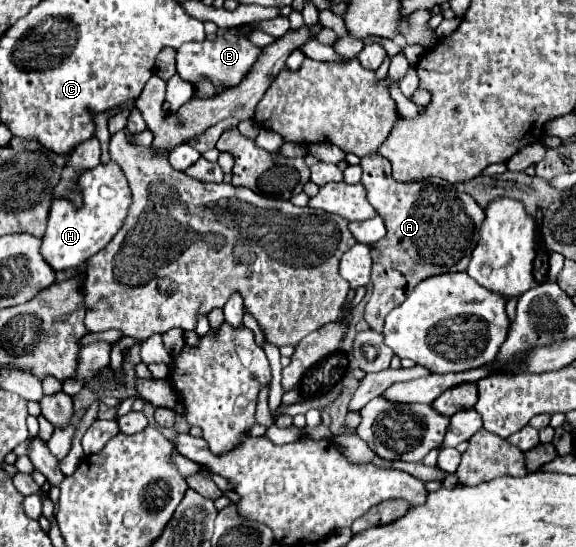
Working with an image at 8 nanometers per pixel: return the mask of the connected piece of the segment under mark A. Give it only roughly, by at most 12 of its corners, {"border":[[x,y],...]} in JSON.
{"border":[[379,154],[361,184],[371,244],[371,330],[425,278],[465,272],[485,220],[445,180],[399,184]]}

